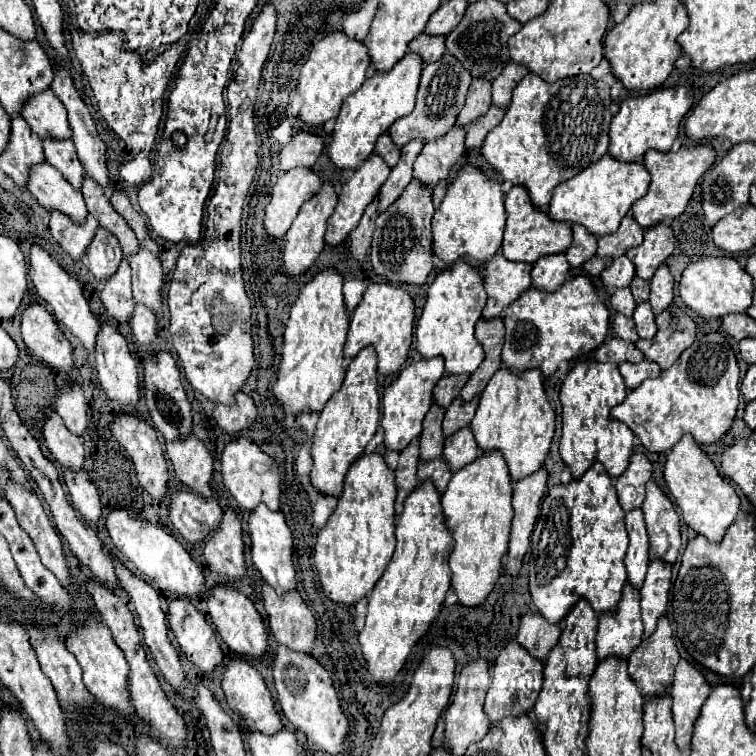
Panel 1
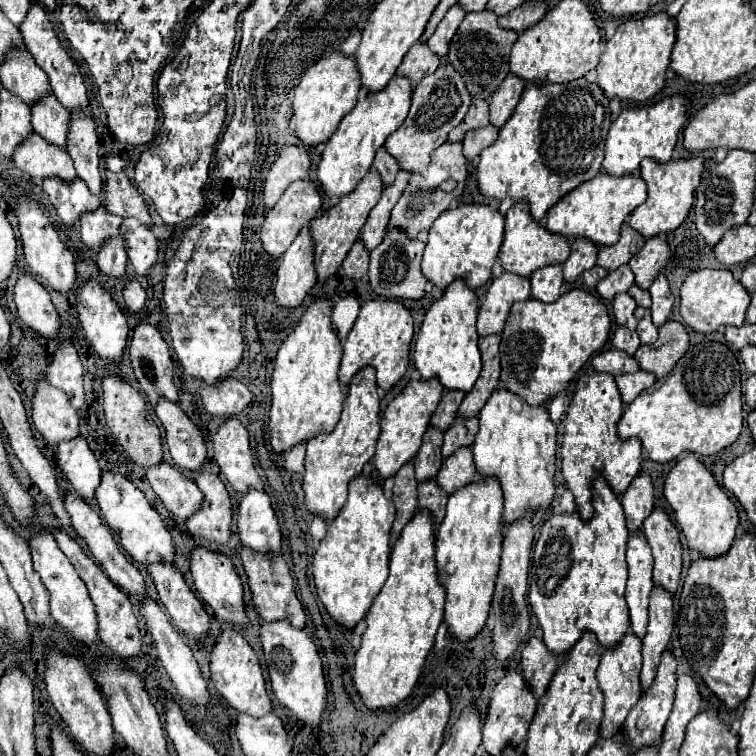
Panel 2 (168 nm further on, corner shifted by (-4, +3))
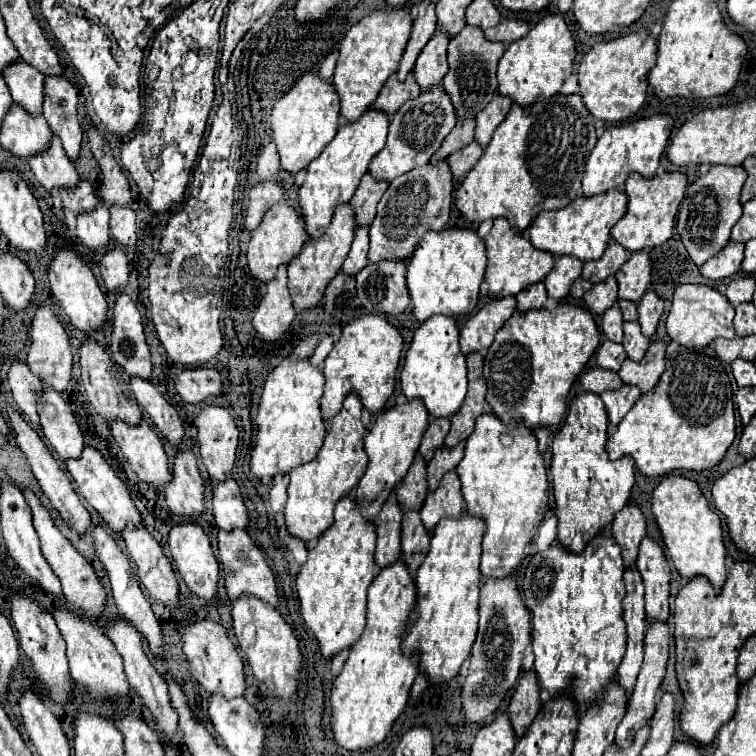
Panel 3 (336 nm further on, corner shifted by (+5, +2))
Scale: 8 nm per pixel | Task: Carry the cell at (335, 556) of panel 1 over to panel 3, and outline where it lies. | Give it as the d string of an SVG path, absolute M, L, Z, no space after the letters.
M343 496L335 506L335 522L327 528L317 546L309 550L307 562L297 574L297 594L305 624L315 632L325 658L335 656L347 646L353 646L363 634L367 614L367 588L377 572L375 552L375 524L363 518L361 506Z

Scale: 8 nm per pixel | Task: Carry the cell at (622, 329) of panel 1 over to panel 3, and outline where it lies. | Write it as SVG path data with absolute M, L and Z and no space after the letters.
M605 340L597 350L597 366L607 370L619 370L625 358L627 354L623 350L623 344L617 344L611 340Z

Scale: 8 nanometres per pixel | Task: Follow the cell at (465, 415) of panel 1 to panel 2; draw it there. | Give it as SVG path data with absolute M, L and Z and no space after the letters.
M456 417L454 425L444 433L444 445L442 445L442 457L448 459L456 449L468 447L474 443L474 437L478 433L478 419L462 419Z

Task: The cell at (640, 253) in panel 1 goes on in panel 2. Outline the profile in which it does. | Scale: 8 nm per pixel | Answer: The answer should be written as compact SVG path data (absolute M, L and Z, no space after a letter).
M652 237L644 243L644 247L630 259L630 269L636 277L636 285L640 289L648 289L656 275L666 267L670 259L670 247L664 237Z

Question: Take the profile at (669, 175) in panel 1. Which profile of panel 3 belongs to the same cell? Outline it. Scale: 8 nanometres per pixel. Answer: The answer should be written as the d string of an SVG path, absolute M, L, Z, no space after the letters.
M633 172L625 182L625 194L629 196L627 214L611 230L615 242L635 252L643 248L661 246L665 240L669 240L675 226L679 204L685 196L685 188L687 188L687 176L683 172L665 172L663 176L655 178L643 178L641 174Z

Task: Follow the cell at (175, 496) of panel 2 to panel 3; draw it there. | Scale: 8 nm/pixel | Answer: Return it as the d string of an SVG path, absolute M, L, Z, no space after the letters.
M145 420L139 428L131 428L123 422L109 422L109 428L139 480L159 492L165 490L165 486L173 480L173 474L157 432Z

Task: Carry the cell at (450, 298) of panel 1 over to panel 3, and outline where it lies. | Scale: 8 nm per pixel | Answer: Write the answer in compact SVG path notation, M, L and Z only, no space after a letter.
M435 314L417 328L399 378L405 396L409 400L421 398L431 416L451 416L459 410L467 392L467 362L459 346L459 328L453 316Z

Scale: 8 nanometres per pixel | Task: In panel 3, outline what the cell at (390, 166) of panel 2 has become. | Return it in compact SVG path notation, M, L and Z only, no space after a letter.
M369 172L363 174L359 188L353 194L353 198L351 198L351 206L353 206L355 214L357 214L357 226L373 222L375 206L381 200L381 196L387 190L387 186L389 186L389 182L377 180Z

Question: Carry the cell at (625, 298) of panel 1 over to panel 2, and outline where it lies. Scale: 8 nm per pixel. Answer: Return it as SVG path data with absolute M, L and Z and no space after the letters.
M620 293L614 297L612 301L612 311L614 311L614 319L618 325L624 325L628 329L636 329L636 317L634 317L634 309L636 309L636 301L628 295L628 293Z

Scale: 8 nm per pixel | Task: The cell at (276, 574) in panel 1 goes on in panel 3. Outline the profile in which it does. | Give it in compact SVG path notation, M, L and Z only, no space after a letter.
M227 478L225 482L219 482L213 490L213 516L215 524L221 530L247 530L249 526L249 512L245 506L245 500L241 496L241 488L233 478Z

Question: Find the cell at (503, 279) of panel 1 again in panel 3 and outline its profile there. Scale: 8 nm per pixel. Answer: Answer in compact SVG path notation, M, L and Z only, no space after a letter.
M515 296L493 298L489 304L479 308L473 316L469 316L461 328L461 340L459 340L463 354L475 350L477 352L487 350L493 342L495 332L515 312L515 306L517 306Z

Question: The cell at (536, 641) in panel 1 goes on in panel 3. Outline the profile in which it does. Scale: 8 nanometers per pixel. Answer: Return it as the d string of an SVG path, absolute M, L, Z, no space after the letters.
M525 670L517 680L509 702L509 718L517 738L523 736L523 732L533 722L539 708L541 708L541 686L537 674L535 670Z

